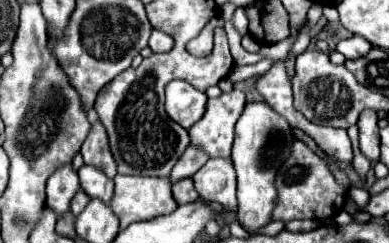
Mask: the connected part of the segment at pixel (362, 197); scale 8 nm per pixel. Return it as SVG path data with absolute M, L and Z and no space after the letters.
M352 187L349 190L349 195L361 209L368 203L370 198L370 194L367 190L358 187Z

